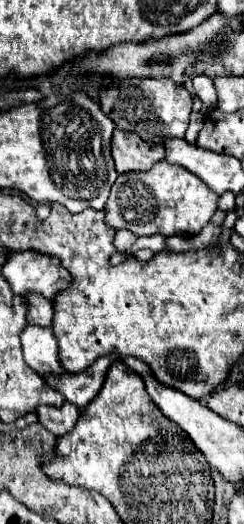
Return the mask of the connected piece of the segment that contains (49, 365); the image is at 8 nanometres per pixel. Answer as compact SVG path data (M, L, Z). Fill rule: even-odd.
M28 325L22 331L22 351L26 363L40 375L66 373L58 357L58 341L52 329Z

